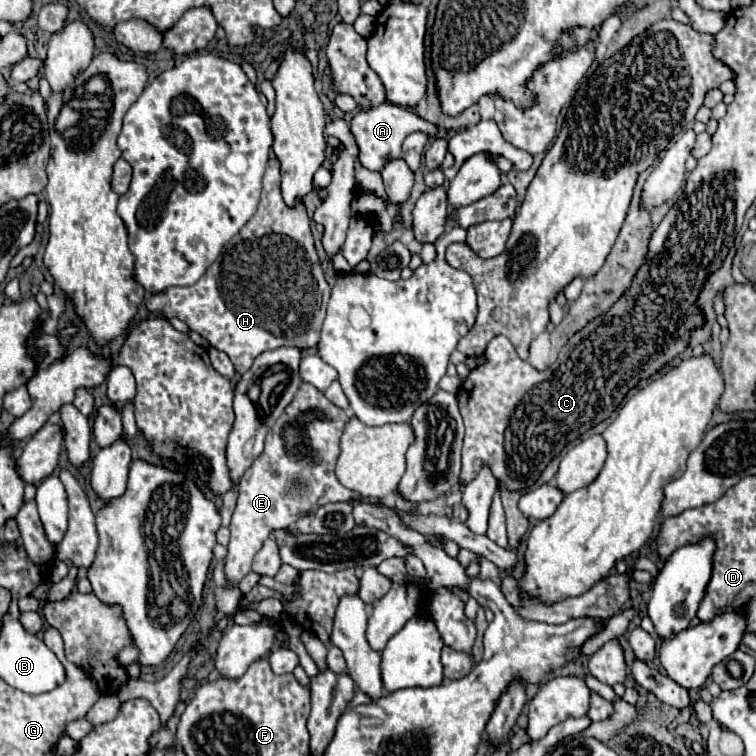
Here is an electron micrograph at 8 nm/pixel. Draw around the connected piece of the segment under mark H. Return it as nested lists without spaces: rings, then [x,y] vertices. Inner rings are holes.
[[[270,158],[264,188],[260,196],[260,206],[256,214],[242,226],[242,230],[222,248],[218,260],[206,270],[206,274],[192,286],[174,286],[162,294],[154,294],[146,300],[150,312],[162,312],[166,318],[180,318],[210,342],[220,352],[226,352],[238,374],[250,370],[256,356],[280,346],[296,346],[300,350],[310,350],[320,340],[322,320],[326,316],[326,302],[330,298],[330,286],[324,280],[324,270],[314,248],[314,238],[310,234],[310,220],[306,206],[302,202],[296,208],[288,208],[280,194],[280,164]]]

